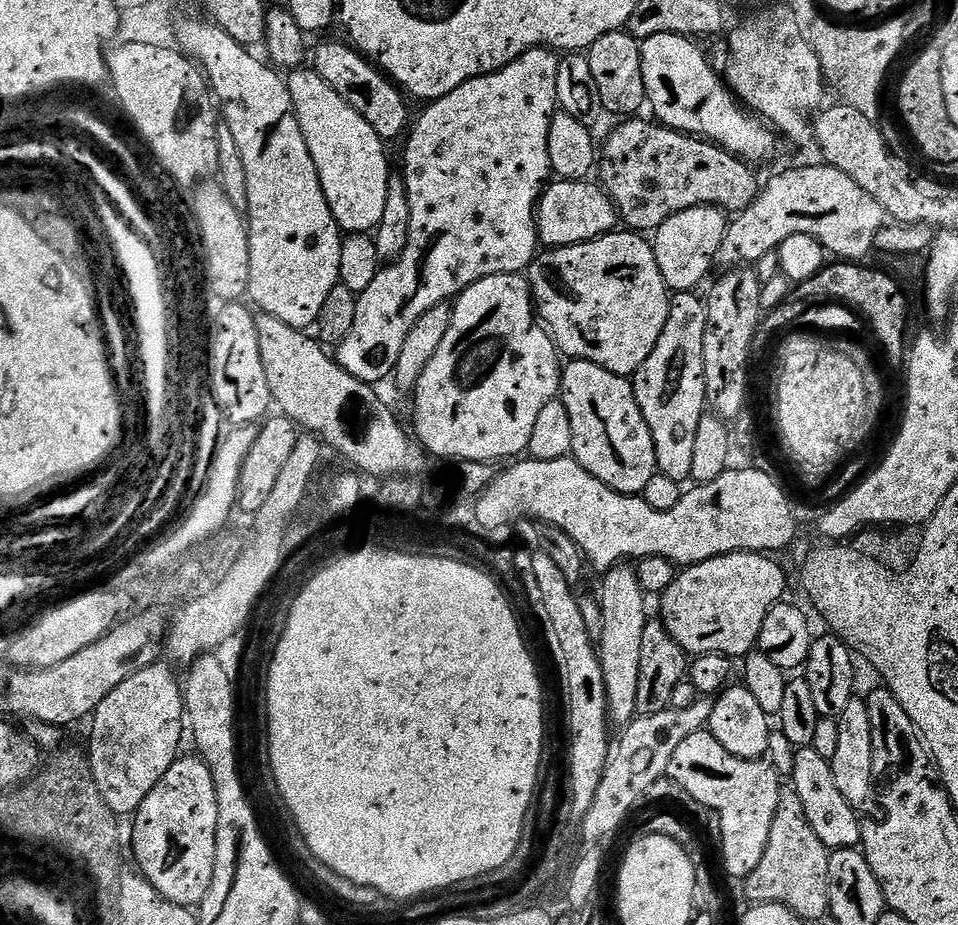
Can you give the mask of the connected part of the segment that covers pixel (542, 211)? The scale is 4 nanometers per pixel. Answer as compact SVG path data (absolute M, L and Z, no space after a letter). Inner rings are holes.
M553 179L545 187L540 195L540 203L536 205L536 230L538 240L541 245L548 248L569 248L575 244L585 244L588 240L599 240L601 236L613 231L618 224L618 213L616 207L612 205L612 199L604 191L599 183L593 184L587 179L583 180L562 180Z

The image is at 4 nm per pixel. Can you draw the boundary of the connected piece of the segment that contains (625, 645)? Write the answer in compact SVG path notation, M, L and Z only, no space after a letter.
M621 562L603 573L604 585L600 588L598 599L602 606L602 618L606 621L606 630L602 633L602 642L598 645L602 676L606 678L606 698L608 699L608 718L613 725L627 726L636 719L638 702L638 666L642 666L642 630L646 630L650 619L644 587L638 582L638 574L631 563Z

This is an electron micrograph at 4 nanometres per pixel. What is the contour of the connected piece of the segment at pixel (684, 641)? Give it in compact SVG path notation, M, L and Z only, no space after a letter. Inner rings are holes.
M731 552L725 556L710 558L701 564L687 565L687 567L677 575L675 582L659 597L660 612L658 612L658 616L659 619L664 621L664 628L674 638L674 642L678 642L678 646L682 646L682 650L691 654L693 657L717 652L718 654L726 654L733 658L743 658L757 647L760 639L760 631L762 630L762 622L766 622L766 614L770 614L770 610L775 604L781 603L781 601L785 599L784 591L786 591L787 588L788 576L784 573L783 566L776 561L776 558L763 552Z

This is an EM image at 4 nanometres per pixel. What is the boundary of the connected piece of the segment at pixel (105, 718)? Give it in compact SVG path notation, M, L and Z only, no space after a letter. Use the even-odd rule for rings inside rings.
M157 662L136 672L93 712L88 770L101 799L119 817L135 815L150 790L179 759L186 717L183 687L172 671L171 665Z

